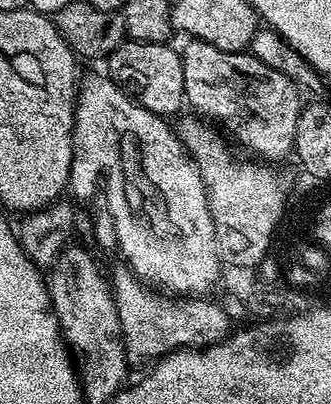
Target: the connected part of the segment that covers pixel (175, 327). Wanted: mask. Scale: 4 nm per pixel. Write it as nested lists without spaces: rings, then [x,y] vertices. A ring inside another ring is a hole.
[[[121,266],[111,275],[111,286],[116,301],[116,313],[119,317],[121,338],[125,345],[125,355],[152,355],[160,351],[162,355],[176,351],[173,343],[180,343],[185,349],[185,319],[193,315],[193,323],[197,323],[197,315],[201,319],[213,319],[213,331],[221,327],[221,323],[231,323],[231,317],[214,300],[197,297],[175,303],[163,297],[157,297],[154,290],[145,286],[131,270]]]

